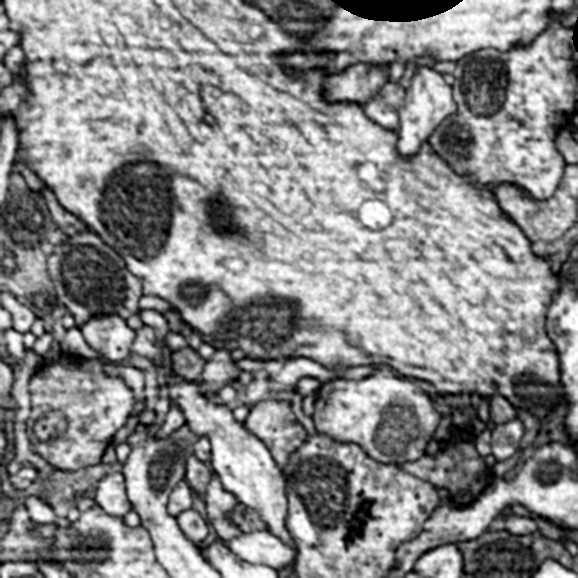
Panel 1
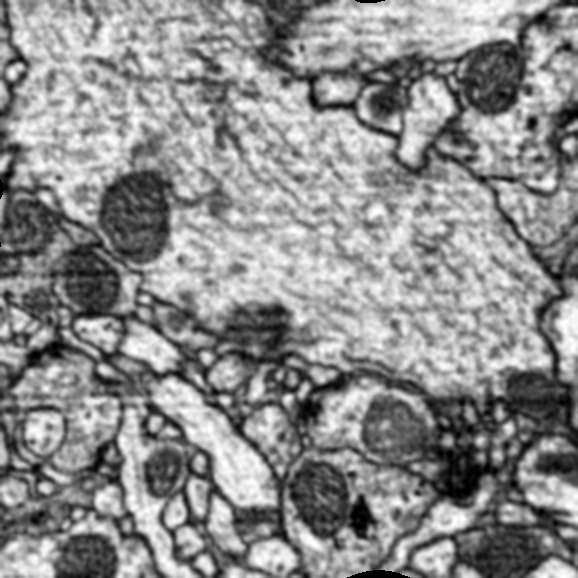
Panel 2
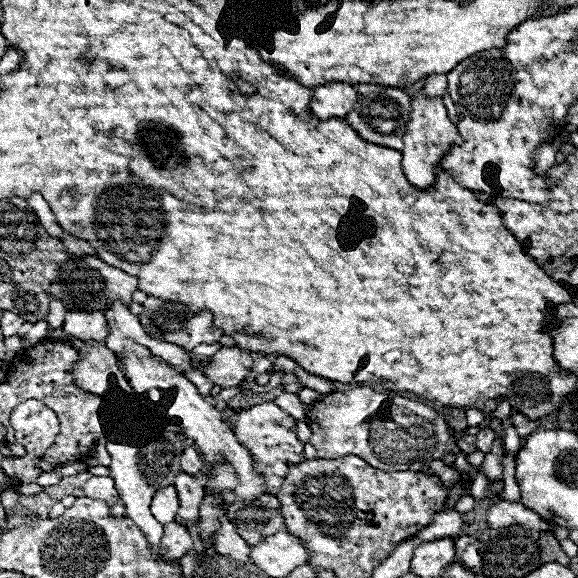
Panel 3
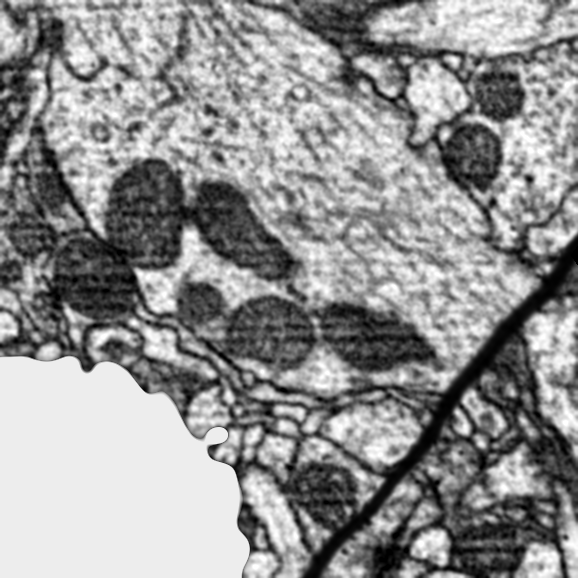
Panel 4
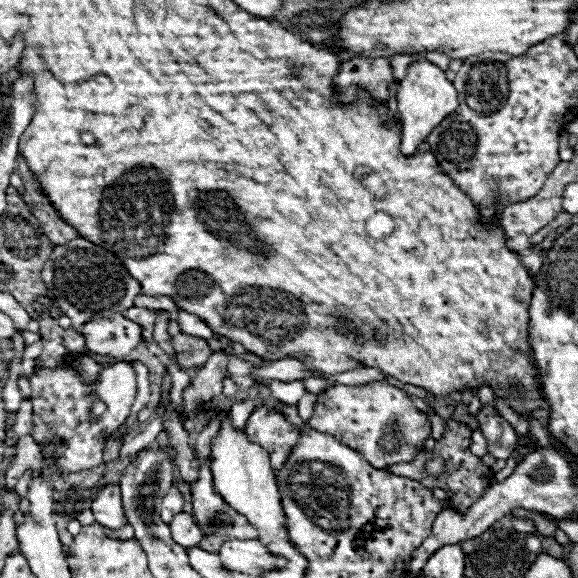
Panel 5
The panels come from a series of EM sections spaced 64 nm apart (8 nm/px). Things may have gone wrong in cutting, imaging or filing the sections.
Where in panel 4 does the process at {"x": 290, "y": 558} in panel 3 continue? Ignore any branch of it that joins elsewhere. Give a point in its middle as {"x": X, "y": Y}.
{"x": 257, "y": 568}

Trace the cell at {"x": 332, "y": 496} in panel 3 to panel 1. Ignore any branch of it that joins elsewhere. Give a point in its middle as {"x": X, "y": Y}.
{"x": 346, "y": 516}

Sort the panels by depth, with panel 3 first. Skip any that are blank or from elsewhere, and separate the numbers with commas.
3, 2, 1, 5, 4

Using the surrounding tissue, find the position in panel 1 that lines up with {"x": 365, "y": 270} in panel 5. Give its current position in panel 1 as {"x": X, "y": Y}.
{"x": 362, "y": 260}

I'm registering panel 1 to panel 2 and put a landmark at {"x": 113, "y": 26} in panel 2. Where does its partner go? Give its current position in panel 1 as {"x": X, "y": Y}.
{"x": 108, "y": 17}

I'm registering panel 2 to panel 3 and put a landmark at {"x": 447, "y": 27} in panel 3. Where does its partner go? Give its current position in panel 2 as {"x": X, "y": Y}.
{"x": 454, "y": 17}

